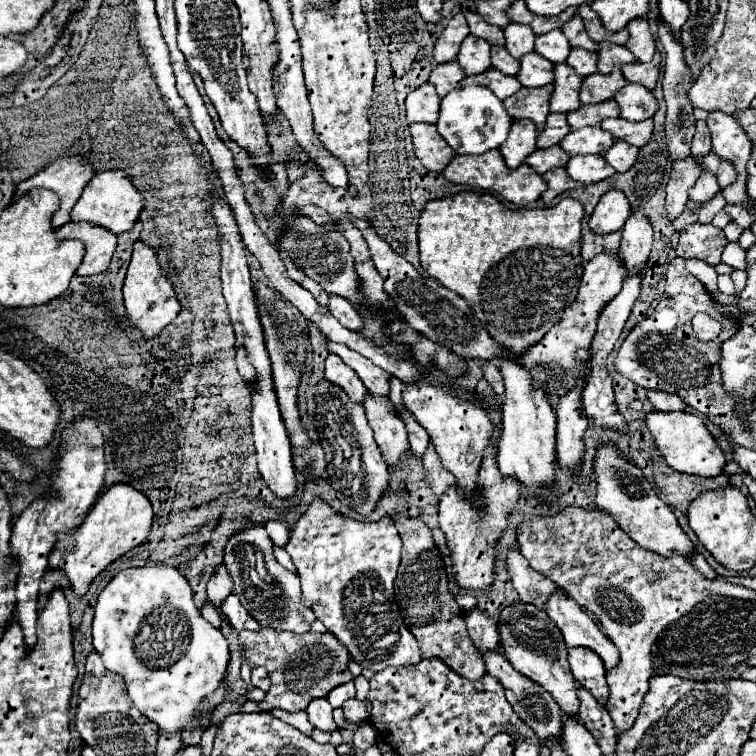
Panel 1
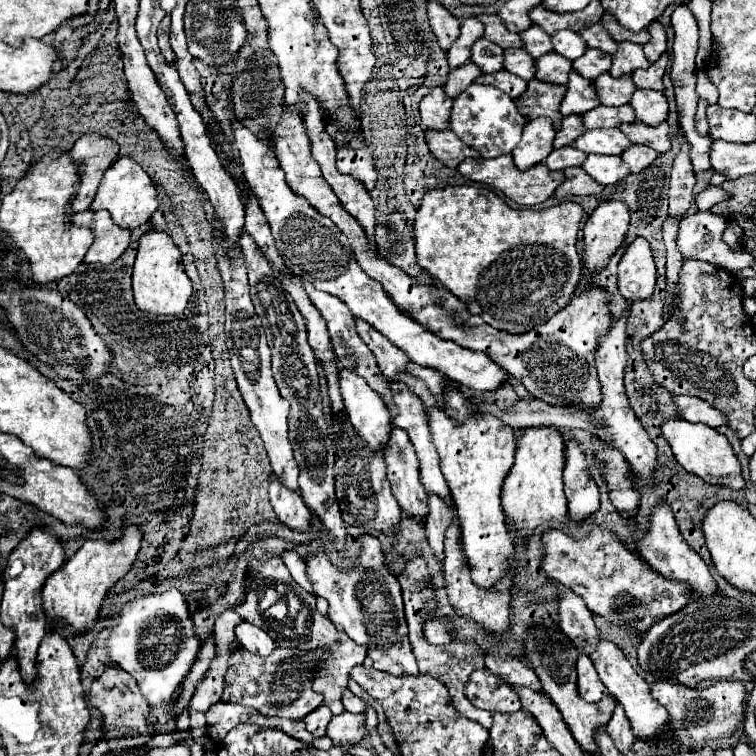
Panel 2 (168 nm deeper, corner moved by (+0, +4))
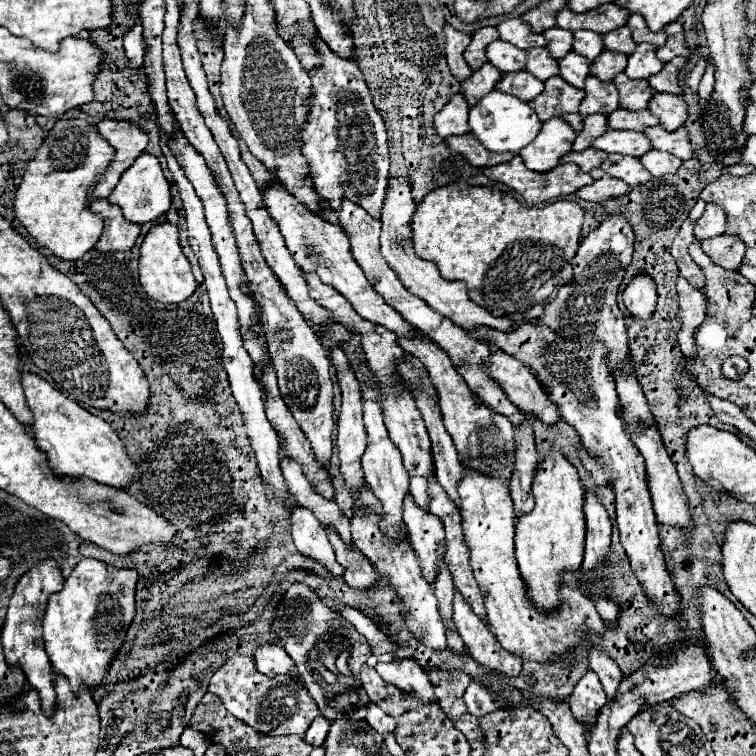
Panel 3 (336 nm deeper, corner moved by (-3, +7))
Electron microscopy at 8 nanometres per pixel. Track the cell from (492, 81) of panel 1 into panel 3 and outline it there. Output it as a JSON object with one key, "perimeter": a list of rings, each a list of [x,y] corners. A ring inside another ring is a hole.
{"perimeter":[[[520,70],[520,72],[502,74],[502,78],[498,80],[496,88],[502,90],[502,92],[506,92],[506,94],[518,96],[518,98],[524,100],[524,102],[528,102],[528,100],[536,98],[536,96],[544,90],[544,82],[540,82],[540,80],[538,80],[536,76],[532,76],[530,72]]]}

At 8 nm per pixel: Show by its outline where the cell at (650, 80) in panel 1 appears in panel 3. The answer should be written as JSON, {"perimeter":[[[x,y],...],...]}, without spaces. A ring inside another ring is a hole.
{"perimeter":[[[678,56],[670,62],[664,64],[664,68],[658,74],[652,74],[648,78],[648,84],[656,90],[656,92],[670,92],[670,94],[680,94],[680,84],[678,84],[678,72],[684,68],[686,58]]]}

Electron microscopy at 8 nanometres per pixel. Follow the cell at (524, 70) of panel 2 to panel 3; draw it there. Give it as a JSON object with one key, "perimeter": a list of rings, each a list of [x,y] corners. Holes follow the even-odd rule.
{"perimeter":[[[530,48],[526,50],[526,70],[534,74],[538,80],[548,80],[550,76],[558,74],[558,64],[556,60],[548,54],[544,48]]]}

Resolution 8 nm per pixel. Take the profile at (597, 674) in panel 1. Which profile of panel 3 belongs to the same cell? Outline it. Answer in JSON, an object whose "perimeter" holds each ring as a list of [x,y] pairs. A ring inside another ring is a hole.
{"perimeter":[[[586,670],[586,674],[578,680],[574,692],[570,694],[570,708],[576,714],[576,720],[582,724],[592,724],[596,712],[608,702],[606,692],[594,670]]]}

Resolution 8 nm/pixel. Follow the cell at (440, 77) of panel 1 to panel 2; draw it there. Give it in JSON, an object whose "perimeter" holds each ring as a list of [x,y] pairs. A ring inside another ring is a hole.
{"perimeter":[[[465,63],[463,67],[457,67],[449,73],[449,81],[445,85],[445,93],[455,99],[461,91],[465,91],[477,77],[481,75],[479,67],[475,63]]]}

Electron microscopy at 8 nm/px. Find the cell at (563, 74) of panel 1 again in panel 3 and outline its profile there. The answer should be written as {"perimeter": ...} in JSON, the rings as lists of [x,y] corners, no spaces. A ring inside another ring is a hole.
{"perimeter":[[[594,76],[586,78],[584,100],[580,102],[578,114],[584,118],[588,114],[608,114],[618,108],[618,90],[612,82],[600,82]]]}

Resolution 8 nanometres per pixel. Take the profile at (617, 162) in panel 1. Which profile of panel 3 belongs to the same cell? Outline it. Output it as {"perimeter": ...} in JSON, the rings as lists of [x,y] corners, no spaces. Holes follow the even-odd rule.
{"perimeter":[[[648,150],[640,162],[644,164],[644,168],[652,174],[652,176],[664,176],[664,174],[674,174],[678,170],[678,166],[682,164],[682,160],[678,156],[672,156],[668,152],[660,152],[660,150]]]}

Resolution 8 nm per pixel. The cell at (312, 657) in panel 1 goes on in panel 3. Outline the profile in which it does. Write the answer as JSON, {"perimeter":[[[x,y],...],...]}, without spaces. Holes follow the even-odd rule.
{"perimeter":[[[234,654],[230,656],[214,674],[208,684],[208,692],[216,694],[226,710],[244,720],[248,726],[252,726],[258,732],[284,736],[284,734],[298,734],[304,736],[310,722],[320,716],[320,708],[314,702],[314,698],[304,688],[302,680],[296,680],[292,676],[274,676],[268,678],[266,674],[260,674],[256,670],[256,664],[246,654]]]}

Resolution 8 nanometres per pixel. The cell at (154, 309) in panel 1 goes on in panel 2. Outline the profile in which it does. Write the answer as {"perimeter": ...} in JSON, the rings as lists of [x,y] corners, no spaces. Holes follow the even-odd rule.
{"perimeter":[[[147,231],[139,239],[139,251],[133,265],[133,295],[141,311],[155,315],[181,313],[191,297],[191,281],[183,269],[181,251],[163,231]]]}

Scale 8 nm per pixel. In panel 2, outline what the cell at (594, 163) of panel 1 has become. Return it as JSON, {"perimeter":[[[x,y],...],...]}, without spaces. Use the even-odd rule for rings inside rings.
{"perimeter":[[[589,155],[583,169],[601,185],[613,185],[631,173],[629,167],[625,167],[625,161],[613,155]]]}

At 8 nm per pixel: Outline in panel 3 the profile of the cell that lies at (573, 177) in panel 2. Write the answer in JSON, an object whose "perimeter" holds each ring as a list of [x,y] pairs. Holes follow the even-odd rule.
{"perimeter":[[[594,168],[594,170],[590,172],[590,176],[594,178],[594,182],[588,184],[588,186],[578,188],[578,190],[574,192],[578,198],[584,198],[584,200],[588,200],[588,202],[602,202],[602,200],[612,198],[612,196],[622,196],[624,192],[630,190],[628,184],[624,184],[622,180],[616,180],[616,178],[608,176],[608,174],[602,172],[600,168]]]}

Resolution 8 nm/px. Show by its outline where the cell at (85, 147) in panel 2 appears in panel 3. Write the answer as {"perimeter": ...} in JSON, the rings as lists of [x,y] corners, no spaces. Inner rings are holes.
{"perimeter":[[[100,120],[96,124],[96,130],[116,150],[112,162],[108,164],[102,178],[92,190],[92,198],[108,198],[112,192],[112,186],[116,186],[116,180],[122,176],[122,172],[128,166],[132,166],[138,154],[146,150],[148,138],[138,126],[122,120]]]}

